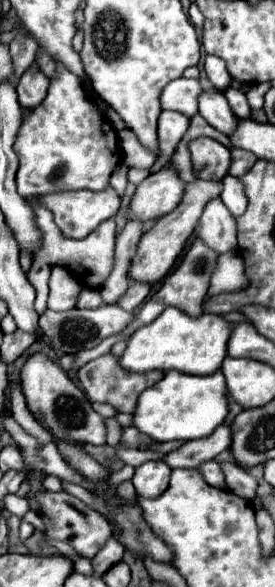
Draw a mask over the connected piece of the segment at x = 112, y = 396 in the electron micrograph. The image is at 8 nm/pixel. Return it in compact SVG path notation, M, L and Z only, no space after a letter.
M104 354L88 364L84 364L78 372L82 388L88 396L90 402L108 402L112 404L118 412L132 412L132 406L136 406L136 398L148 388L154 386L164 374L160 374L158 370L152 372L144 372L144 374L134 374L134 372L126 372L120 364L118 358L114 358L112 354Z

